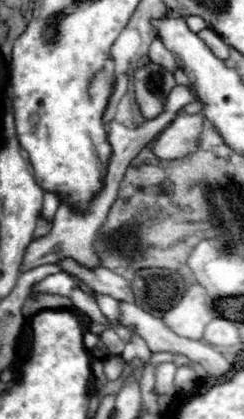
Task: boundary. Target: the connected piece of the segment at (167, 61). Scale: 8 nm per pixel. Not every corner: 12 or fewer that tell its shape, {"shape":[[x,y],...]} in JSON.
{"shape":[[161,39],[149,49],[149,59],[167,71],[175,71],[175,57],[165,49]]}

